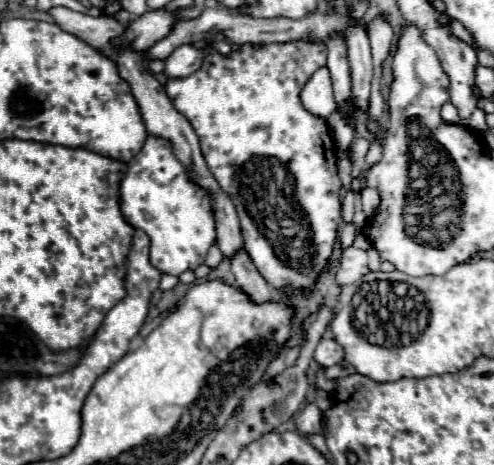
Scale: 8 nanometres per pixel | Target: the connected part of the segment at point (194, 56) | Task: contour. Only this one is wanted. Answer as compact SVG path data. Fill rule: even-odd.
M184 44L178 46L168 58L166 58L166 76L168 78L186 78L190 74L194 74L202 62L204 62L204 48L192 46L192 44Z

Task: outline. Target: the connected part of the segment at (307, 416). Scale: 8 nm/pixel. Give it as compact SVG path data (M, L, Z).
M308 404L296 418L296 426L298 432L320 432L320 418L322 418L322 410L316 404Z

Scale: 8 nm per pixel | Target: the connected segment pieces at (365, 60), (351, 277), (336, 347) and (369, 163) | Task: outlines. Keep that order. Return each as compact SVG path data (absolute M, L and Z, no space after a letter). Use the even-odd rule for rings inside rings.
M350 26L346 30L346 42L348 42L348 60L352 70L354 106L360 112L368 112L370 82L372 82L372 56L370 56L368 34L358 26Z
M346 248L342 252L342 260L340 260L340 268L336 272L336 282L340 286L352 284L356 280L360 280L362 276L366 276L368 270L368 254L366 250L358 250L358 248Z
M322 338L316 346L314 360L324 368L340 364L344 360L344 348L334 338Z
M374 142L366 154L366 170L370 170L380 158L382 158L382 146L378 142Z

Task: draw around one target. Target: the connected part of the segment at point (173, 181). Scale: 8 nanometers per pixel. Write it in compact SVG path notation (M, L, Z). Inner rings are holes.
M148 136L142 150L130 160L128 172L120 182L120 204L126 220L134 228L142 228L150 236L150 262L162 274L180 276L186 270L196 270L200 264L204 264L210 246L216 244L216 220L214 220L212 194L190 178L184 164L176 160L174 148L166 138Z

